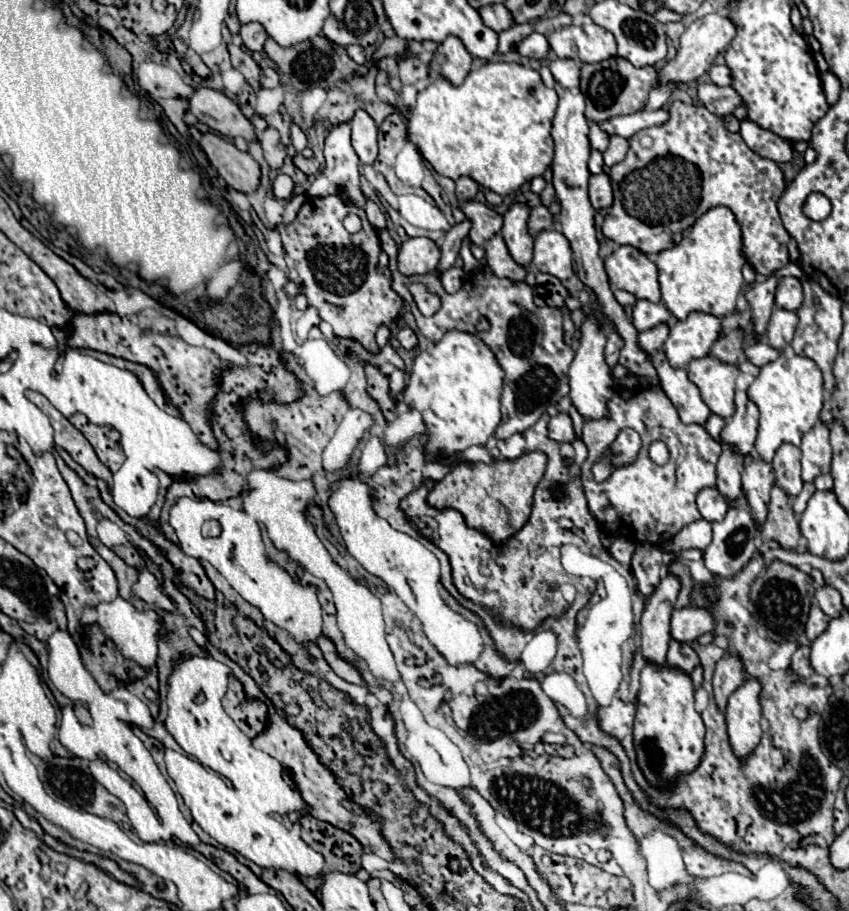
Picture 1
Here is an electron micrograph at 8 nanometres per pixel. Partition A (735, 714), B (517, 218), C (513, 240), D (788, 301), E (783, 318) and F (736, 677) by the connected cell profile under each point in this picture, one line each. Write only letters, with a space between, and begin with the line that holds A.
A
B C
D
E
F

